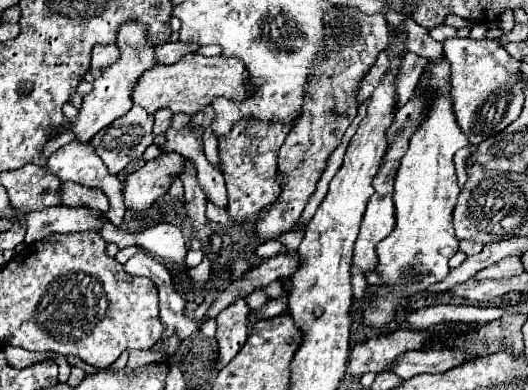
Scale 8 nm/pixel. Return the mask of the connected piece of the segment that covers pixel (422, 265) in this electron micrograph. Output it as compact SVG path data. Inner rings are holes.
M438 58L434 62L428 64L430 68L430 86L436 90L436 98L430 106L428 118L424 120L424 124L418 128L418 132L412 136L410 140L410 148L406 150L402 164L396 172L396 180L394 180L394 206L396 206L396 226L392 230L390 236L386 236L384 240L380 240L376 244L376 254L378 254L378 264L376 264L376 272L382 278L382 284L374 286L372 298L368 302L368 308L362 312L362 320L366 326L372 326L376 330L380 330L382 326L390 324L396 316L396 306L404 300L408 300L410 296L418 294L418 292L426 292L430 286L442 282L450 268L448 268L448 260L458 252L458 240L452 234L452 208L456 206L456 198L460 194L460 188L456 184L456 170L454 170L454 154L458 148L468 146L468 140L464 136L464 132L460 130L460 126L456 124L456 120L452 118L452 102L450 102L450 64L446 58Z

